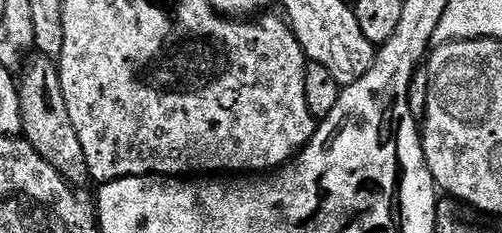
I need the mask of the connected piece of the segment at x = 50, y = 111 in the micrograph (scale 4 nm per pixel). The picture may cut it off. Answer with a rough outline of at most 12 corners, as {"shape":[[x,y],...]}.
{"shape":[[36,59],[20,89],[24,130],[67,179],[88,174],[55,59]]}

